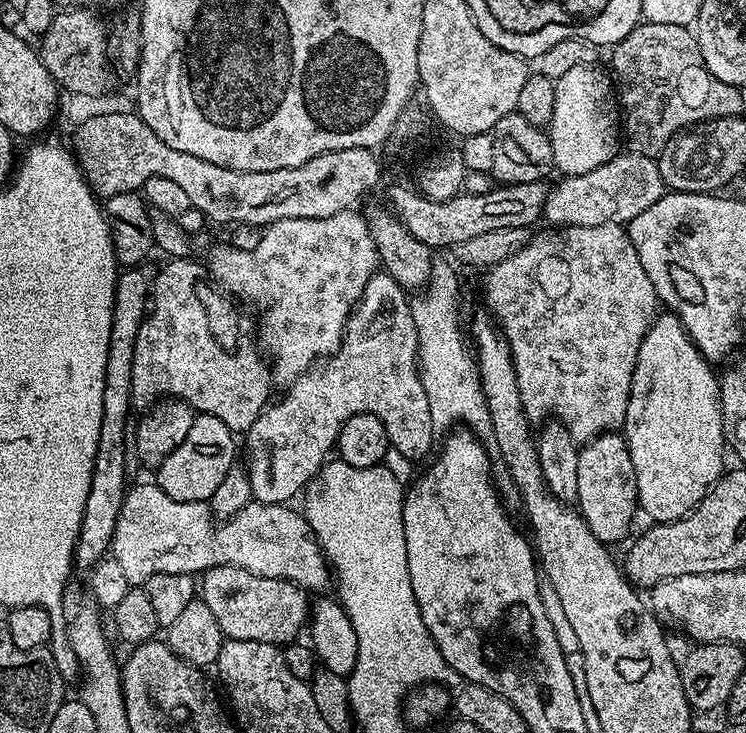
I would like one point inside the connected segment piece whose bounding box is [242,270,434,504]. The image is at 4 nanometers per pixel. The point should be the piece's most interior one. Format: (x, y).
(375, 370)

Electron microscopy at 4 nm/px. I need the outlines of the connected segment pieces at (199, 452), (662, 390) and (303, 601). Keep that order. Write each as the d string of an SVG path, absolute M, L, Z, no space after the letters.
M197 415L194 426L190 426L190 431L182 441L182 446L178 446L178 450L174 450L174 454L170 454L166 462L155 469L154 482L178 502L211 501L222 478L226 478L226 474L237 463L236 444L238 448L237 437L226 426L226 422L213 416Z
M660 314L652 321L650 330L642 338L642 346L638 350L638 362L634 370L632 379L632 389L630 390L630 402L626 406L626 418L622 435L628 443L630 458L634 462L634 474L636 475L636 485L638 486L638 508L641 513L649 516L649 521L668 524L672 520L681 520L688 515L693 508L697 508L702 502L704 495L710 491L713 484L724 475L726 465L724 465L724 452L726 453L726 441L724 438L724 410L720 407L720 381L717 373L712 373L713 365L705 360L704 356L696 348L694 341L688 336L682 322L676 315Z
M234 566L209 568L199 581L198 596L210 606L218 626L230 640L287 646L299 637L300 627L309 623L310 596L305 589L289 580L262 578Z

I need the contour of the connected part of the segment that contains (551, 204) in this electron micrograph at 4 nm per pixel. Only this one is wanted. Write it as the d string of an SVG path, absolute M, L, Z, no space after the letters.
M621 151L610 162L598 166L598 170L590 170L590 174L581 176L564 176L557 188L549 191L544 203L543 219L549 220L549 225L562 228L577 228L578 226L602 226L603 224L627 225L636 215L650 210L654 202L658 202L666 193L659 163L653 157L639 156L637 152Z

